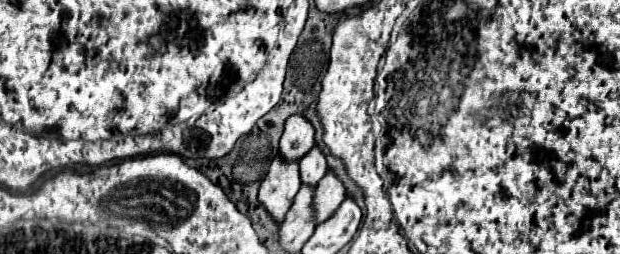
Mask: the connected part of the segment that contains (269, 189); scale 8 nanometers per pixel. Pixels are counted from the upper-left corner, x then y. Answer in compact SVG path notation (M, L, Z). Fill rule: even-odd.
M277 155L271 161L271 167L259 189L259 201L273 215L275 221L283 221L295 193L299 191L299 185L299 161L287 161L281 155Z

